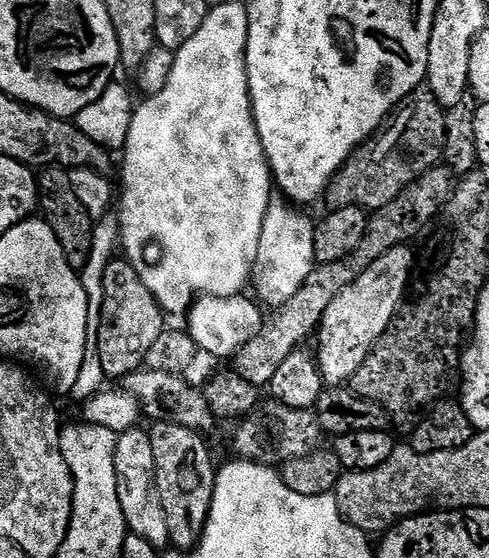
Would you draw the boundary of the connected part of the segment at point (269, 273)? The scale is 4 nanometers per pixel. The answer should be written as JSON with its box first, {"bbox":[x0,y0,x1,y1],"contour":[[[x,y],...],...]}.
{"bbox":[240,190,317,306],"contour":[[[273,190],[262,215],[261,234],[256,234],[256,254],[252,254],[252,262],[248,262],[248,274],[244,274],[244,282],[240,282],[242,291],[249,292],[264,306],[280,302],[282,298],[292,300],[292,290],[298,288],[304,274],[317,263],[312,255],[311,237],[307,229],[304,230],[299,214],[293,213],[289,207],[291,205],[284,195]]]}

